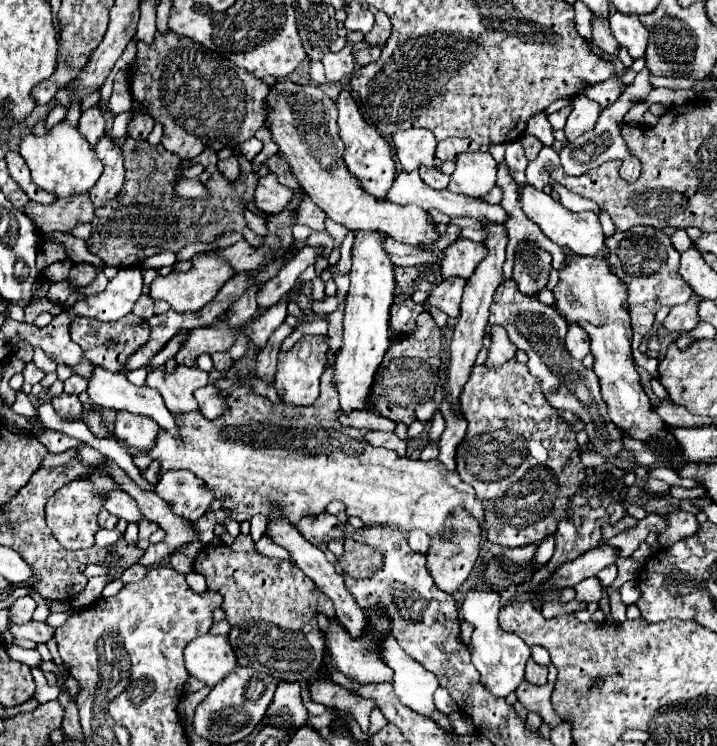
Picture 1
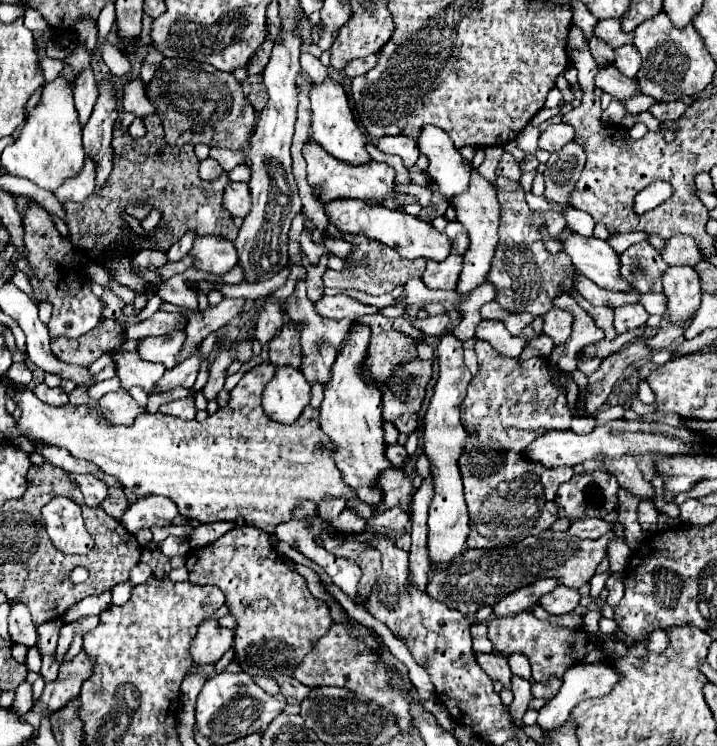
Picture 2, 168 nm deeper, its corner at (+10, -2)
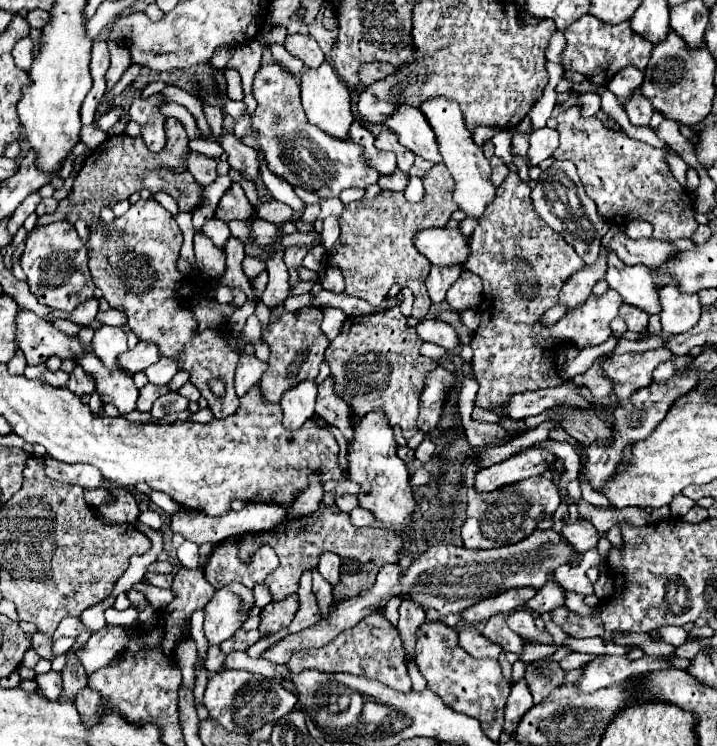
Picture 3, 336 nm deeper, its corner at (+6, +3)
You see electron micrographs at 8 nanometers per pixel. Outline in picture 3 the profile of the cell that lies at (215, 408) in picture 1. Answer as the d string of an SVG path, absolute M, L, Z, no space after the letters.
M166 393L162 397L158 397L154 401L154 407L152 407L152 417L160 419L168 413L174 413L174 411L184 411L188 407L188 399L184 399L182 395L178 393Z

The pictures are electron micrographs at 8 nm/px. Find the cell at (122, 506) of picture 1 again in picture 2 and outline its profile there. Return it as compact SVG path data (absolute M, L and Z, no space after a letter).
M70 474L70 476L80 486L86 506L100 506L106 500L108 486L104 486L104 482L100 482L96 476L92 474Z

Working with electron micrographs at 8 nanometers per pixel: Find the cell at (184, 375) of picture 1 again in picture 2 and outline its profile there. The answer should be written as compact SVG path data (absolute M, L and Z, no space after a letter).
M118 352L116 354L116 374L124 390L140 386L148 394L158 394L158 382L164 376L166 366L156 362L144 362L136 352Z

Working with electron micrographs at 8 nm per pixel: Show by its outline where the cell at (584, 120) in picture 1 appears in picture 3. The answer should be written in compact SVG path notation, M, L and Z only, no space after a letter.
M544 127L536 129L530 135L530 149L528 149L528 163L530 165L540 165L544 159L552 157L554 149L558 145L558 131Z

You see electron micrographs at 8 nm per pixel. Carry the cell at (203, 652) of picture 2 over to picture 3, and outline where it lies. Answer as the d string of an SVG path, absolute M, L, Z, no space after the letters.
M232 583L218 589L204 607L204 633L210 645L220 645L230 639L238 629L242 629L248 613L254 605L252 589Z

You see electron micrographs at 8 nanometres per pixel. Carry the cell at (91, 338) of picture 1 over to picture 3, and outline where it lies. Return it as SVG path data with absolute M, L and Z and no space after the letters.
M20 311L18 317L16 317L16 345L22 349L28 365L38 365L38 363L44 363L48 357L52 355L58 355L60 359L72 359L74 353L84 353L84 351L90 351L90 349L84 349L78 341L78 337L68 337L60 331L56 331L56 327L40 317L36 317L32 311Z

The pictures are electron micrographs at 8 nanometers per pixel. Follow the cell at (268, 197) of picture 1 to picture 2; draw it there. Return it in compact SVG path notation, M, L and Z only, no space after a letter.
M230 182L224 190L224 208L232 216L246 216L252 208L250 204L250 190L246 182Z

